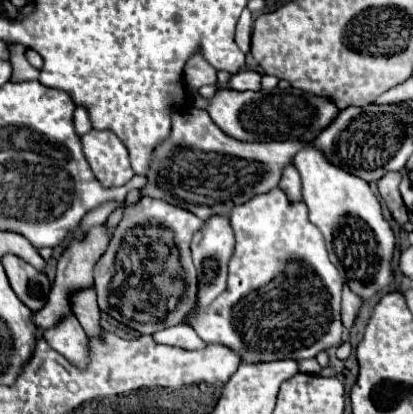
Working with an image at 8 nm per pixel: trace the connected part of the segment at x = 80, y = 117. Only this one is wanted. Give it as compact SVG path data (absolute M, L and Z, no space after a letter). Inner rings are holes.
M76 108L76 112L74 112L74 130L76 130L76 134L82 136L82 134L86 134L90 128L92 128L92 126L90 126L88 114L86 114L82 108Z

